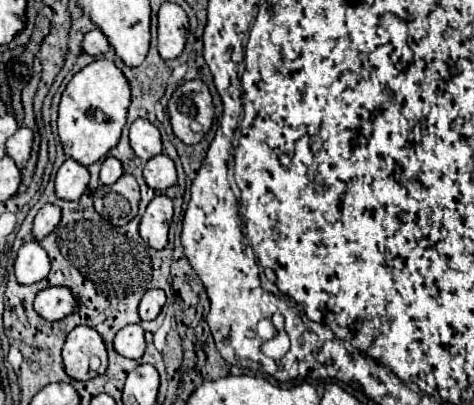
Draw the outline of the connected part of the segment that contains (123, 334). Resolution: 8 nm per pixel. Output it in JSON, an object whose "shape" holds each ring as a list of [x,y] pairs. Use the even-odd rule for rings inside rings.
{"shape":[[[129,324],[129,326],[121,328],[115,334],[113,348],[115,348],[117,354],[121,354],[125,358],[141,358],[141,354],[145,352],[143,328],[137,326],[137,324]]]}

